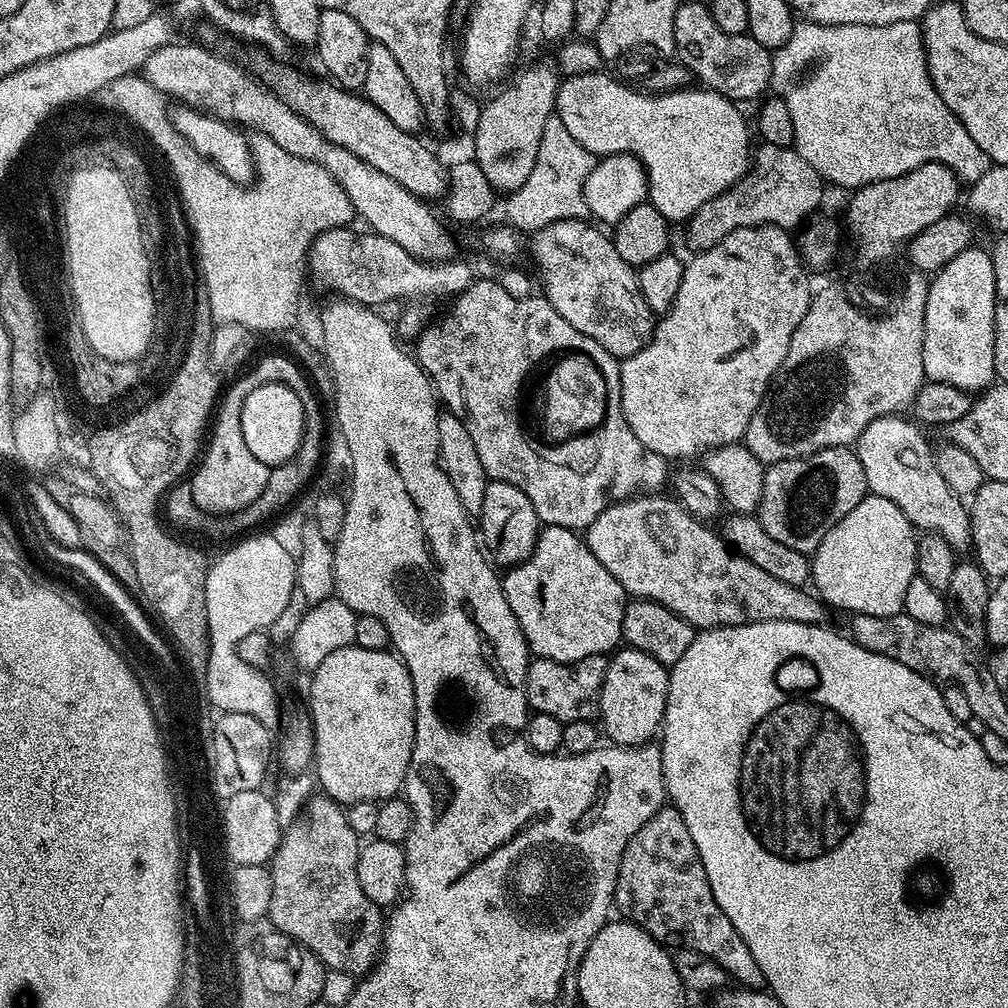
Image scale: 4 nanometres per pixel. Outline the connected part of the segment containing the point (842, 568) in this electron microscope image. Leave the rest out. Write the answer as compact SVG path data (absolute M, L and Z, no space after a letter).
M869 494L830 530L830 534L826 534L826 538L822 538L816 551L811 553L811 587L832 610L841 608L847 614L901 615L906 589L917 576L917 539L917 529L894 502Z

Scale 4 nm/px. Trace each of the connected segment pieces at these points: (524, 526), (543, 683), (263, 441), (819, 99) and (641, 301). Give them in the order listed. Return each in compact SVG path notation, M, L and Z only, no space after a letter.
M501 480L488 481L486 502L482 502L482 510L478 517L478 536L487 555L501 569L515 568L517 564L530 558L540 536L541 527L542 521L534 510L534 502L530 502L530 498L526 498L526 494L518 490L518 486L510 486L510 482Z
M607 655L582 658L573 664L533 659L524 679L524 693L529 709L532 712L550 714L550 718L558 718L563 725L579 720L595 721L600 714L600 691L608 661Z
M263 384L250 390L242 406L242 434L246 438L246 446L250 446L258 462L269 466L285 464L298 450L300 440L304 437L300 393L291 384Z
M917 21L894 22L890 26L797 23L788 41L772 52L773 81L777 85L788 84L811 64L816 64L816 69L805 80L790 85L783 98L794 121L796 153L806 158L829 185L855 190L876 180L904 176L930 162L945 164L961 182L975 182L986 174L990 167L987 154L966 134L966 126L942 102L932 85L924 53L924 34Z
M581 218L559 220L531 233L532 256L540 267L540 280L544 283L542 296L550 302L550 306L554 306L554 310L558 310L558 314L562 314L562 318L566 318L566 322L570 322L570 326L574 326L574 330L586 334L586 338L594 338L594 342L598 342L602 350L617 358L633 356L651 340L654 314L640 289L637 269L621 258L611 235L607 231L604 233L599 230L604 231L595 223Z

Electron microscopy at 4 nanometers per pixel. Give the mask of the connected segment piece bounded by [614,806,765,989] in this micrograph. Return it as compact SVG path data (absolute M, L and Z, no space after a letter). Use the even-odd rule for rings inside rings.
M660 808L655 821L642 826L642 830L638 830L634 838L630 838L626 850L620 855L614 908L621 917L631 920L639 928L645 928L661 942L667 941L667 936L672 940L681 936L684 939L681 941L687 947L718 962L718 966L722 966L722 970L728 973L733 981L737 980L737 985L759 989L765 987L764 975L758 962L754 962L754 954L750 954L750 946L742 942L738 930L734 930L734 922L726 918L722 906L718 906L710 890L710 882L706 878L706 870L698 854L698 846L694 846L694 838L690 838L690 830L686 830L686 822L682 822L682 814L677 808Z

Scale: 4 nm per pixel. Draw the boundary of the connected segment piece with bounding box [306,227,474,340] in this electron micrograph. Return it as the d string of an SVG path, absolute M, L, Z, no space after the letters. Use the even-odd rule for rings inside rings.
M351 227L328 228L312 241L306 259L306 268L316 280L321 280L336 294L357 304L381 306L387 300L414 300L419 304L408 307L400 318L398 334L401 339L417 339L424 331L428 317L423 307L428 300L454 298L464 292L474 279L469 266L458 258L451 261L420 261L407 254L389 238L371 230L352 232Z

